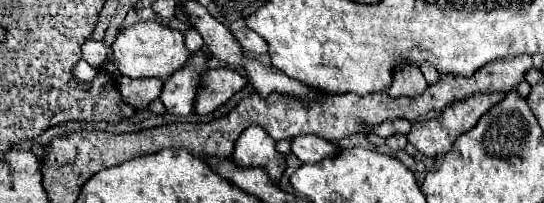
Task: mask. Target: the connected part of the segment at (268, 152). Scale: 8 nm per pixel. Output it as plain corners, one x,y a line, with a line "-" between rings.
260,125
244,129
244,133
236,141
232,161
238,167
256,167
256,165
266,167
274,183
280,181
286,169
284,155
276,151
276,141

